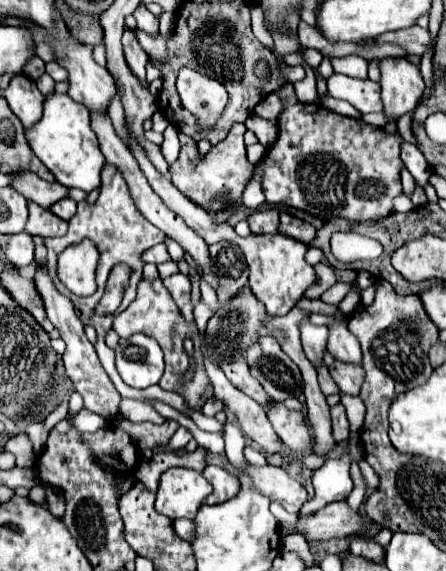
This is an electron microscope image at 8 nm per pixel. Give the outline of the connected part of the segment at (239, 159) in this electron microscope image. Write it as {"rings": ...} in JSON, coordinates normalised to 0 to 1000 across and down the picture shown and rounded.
{"rings":[[[527,215],[509,236],[509,243],[496,247],[491,254],[473,257],[464,275],[455,275],[451,282],[442,278],[437,247],[428,247],[428,240],[401,233],[401,247],[406,247],[401,282],[379,296],[388,324],[406,338],[415,338],[424,349],[433,349],[442,359],[451,359],[469,370],[491,370],[491,366],[509,363],[513,356],[522,356],[527,349],[536,352],[540,338],[567,303],[567,289],[554,282],[554,271],[549,271],[549,250],[545,250],[549,229],[554,226],[545,215]]]}

